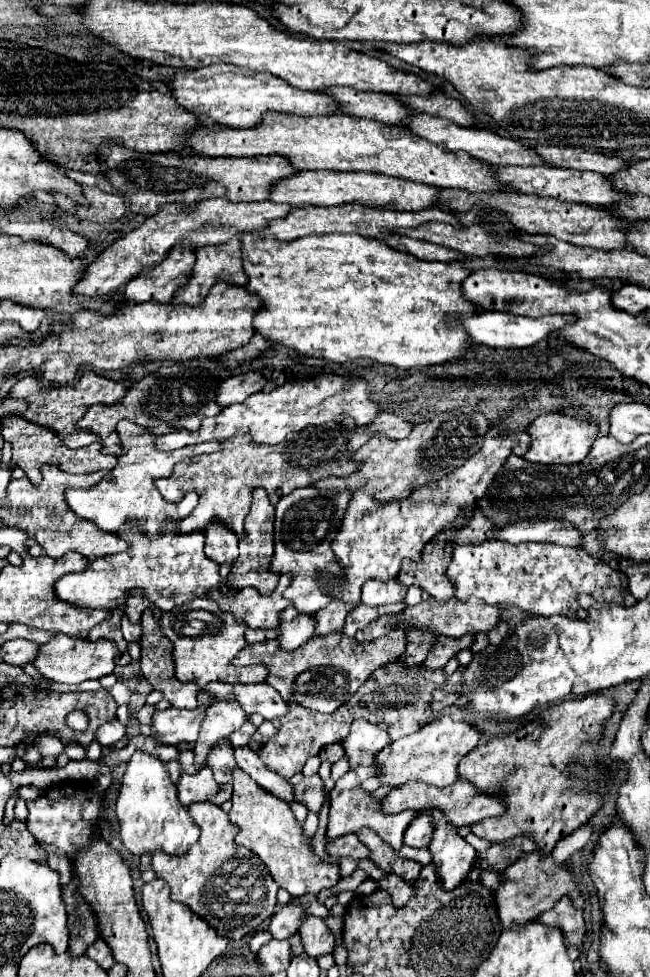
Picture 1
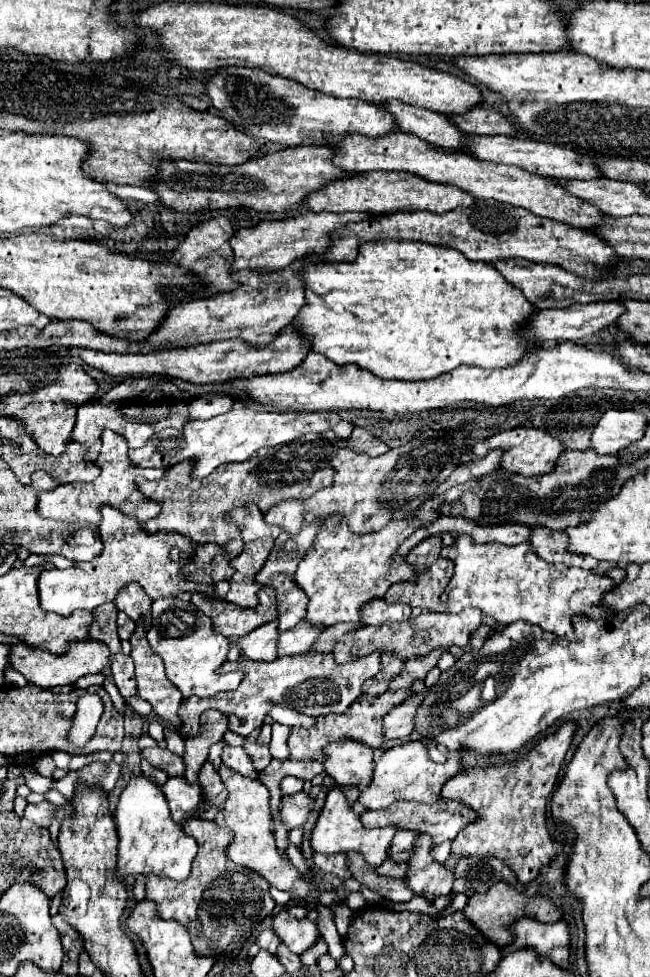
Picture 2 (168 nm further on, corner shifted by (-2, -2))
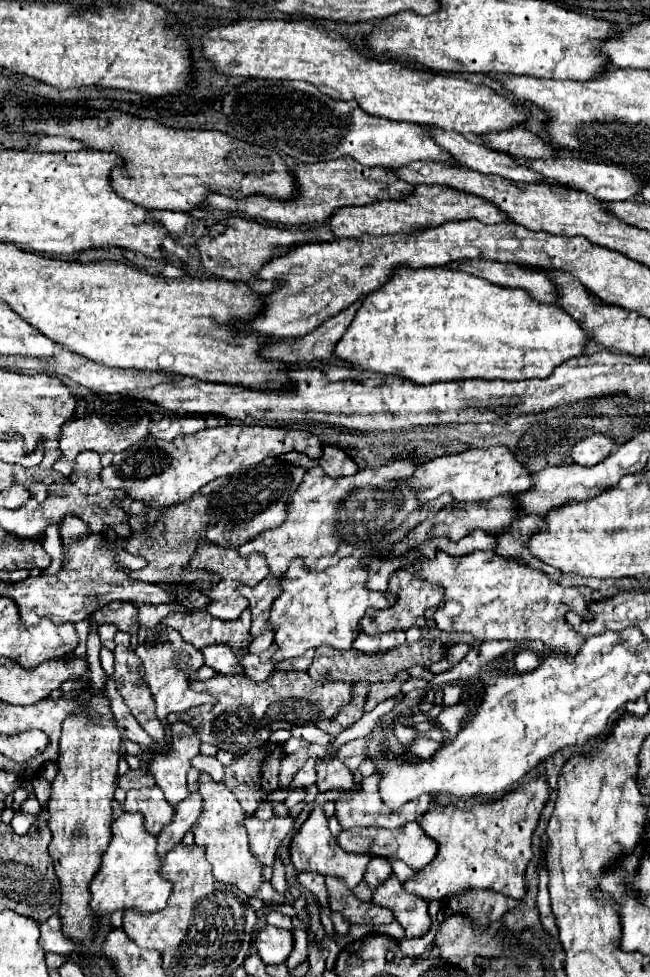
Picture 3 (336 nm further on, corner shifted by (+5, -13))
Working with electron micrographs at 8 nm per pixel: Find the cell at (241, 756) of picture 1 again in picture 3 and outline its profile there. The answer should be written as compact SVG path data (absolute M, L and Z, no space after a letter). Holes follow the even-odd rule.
M196 756L192 758L192 766L200 772L206 772L212 776L212 780L222 780L224 778L224 766L218 762L216 756Z

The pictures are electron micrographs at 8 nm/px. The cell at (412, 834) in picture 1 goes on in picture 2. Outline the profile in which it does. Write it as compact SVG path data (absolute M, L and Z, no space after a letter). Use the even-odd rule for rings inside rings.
M397 831L391 845L389 845L389 859L395 863L405 863L407 861L407 851L411 851L411 843L415 841L415 835L411 831Z

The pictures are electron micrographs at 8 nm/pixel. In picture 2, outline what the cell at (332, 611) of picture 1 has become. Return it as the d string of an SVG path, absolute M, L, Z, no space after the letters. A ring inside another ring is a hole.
M297 623L293 629L289 629L283 635L279 635L279 641L277 641L277 657L297 655L297 653L311 651L313 643L317 641L317 637L319 637L319 633L323 629L325 627L321 627L319 631L307 631L305 627L301 627L301 623Z

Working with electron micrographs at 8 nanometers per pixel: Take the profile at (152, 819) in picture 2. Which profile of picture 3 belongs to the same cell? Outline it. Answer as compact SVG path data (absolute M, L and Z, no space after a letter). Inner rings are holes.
M122 814L112 824L112 840L102 856L102 866L90 884L92 910L96 916L110 916L118 908L138 908L140 912L156 912L166 906L172 882L160 876L162 858L156 852L156 836L144 830L142 814Z

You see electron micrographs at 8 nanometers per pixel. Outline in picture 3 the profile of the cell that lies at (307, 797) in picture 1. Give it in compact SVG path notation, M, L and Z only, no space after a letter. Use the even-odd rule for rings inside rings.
M248 816L244 822L250 838L250 850L254 856L264 864L272 864L282 840L286 834L294 830L294 818L292 816L272 816L270 820L262 822L254 816Z

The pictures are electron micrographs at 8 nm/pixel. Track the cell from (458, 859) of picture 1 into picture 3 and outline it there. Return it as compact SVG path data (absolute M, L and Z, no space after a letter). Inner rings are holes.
M396 874L376 888L372 902L388 906L394 912L396 920L406 930L406 938L424 936L430 928L432 920L428 914L428 902L424 902L424 898L416 898L416 894L408 894Z

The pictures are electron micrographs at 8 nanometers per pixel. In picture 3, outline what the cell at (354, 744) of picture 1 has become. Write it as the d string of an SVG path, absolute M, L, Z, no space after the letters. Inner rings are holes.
M332 758L332 760L320 760L316 764L316 774L318 774L318 790L320 792L328 792L328 790L354 790L354 776L350 772L350 768L340 760L340 758Z

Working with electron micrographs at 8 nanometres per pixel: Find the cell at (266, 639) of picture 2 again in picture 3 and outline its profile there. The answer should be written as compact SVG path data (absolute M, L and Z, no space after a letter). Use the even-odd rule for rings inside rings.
M206 646L202 650L206 666L212 666L220 674L244 674L244 668L240 664L240 658L248 654L248 648L232 650L230 646Z

